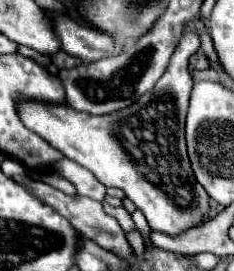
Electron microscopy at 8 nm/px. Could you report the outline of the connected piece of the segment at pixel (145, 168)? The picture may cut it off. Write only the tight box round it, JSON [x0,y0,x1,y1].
[18,32,210,236]

